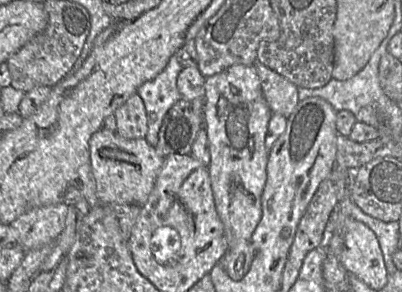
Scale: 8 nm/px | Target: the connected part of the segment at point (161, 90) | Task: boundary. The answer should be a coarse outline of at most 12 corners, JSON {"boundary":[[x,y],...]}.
{"boundary":[[173,55],[154,79],[137,89],[153,147],[164,116],[182,98]]}

